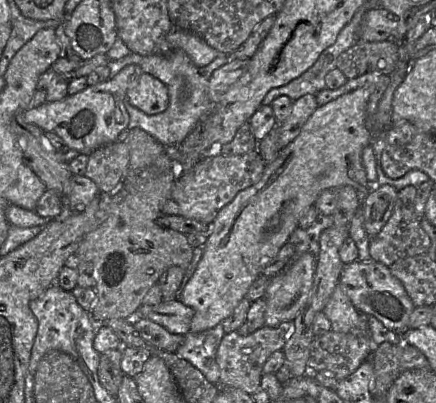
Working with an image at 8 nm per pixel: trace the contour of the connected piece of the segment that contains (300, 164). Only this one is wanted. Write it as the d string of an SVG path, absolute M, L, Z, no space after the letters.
M361 87L318 106L299 135L280 151L275 161L266 165L260 180L240 191L218 212L215 220L208 226L207 240L197 268L179 296L184 305L194 310L191 332L200 333L211 329L233 313L238 303L246 297L250 286L262 274L264 267L289 242L301 217L315 205L323 191L350 185L357 190L362 204L366 195L374 189L373 184L367 180L362 163L362 151L373 141L373 134L366 127L369 96L369 88Z

